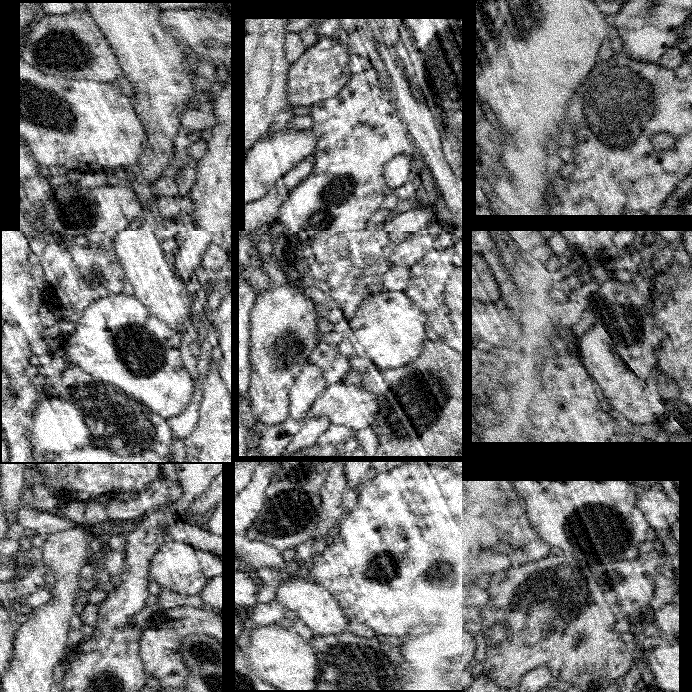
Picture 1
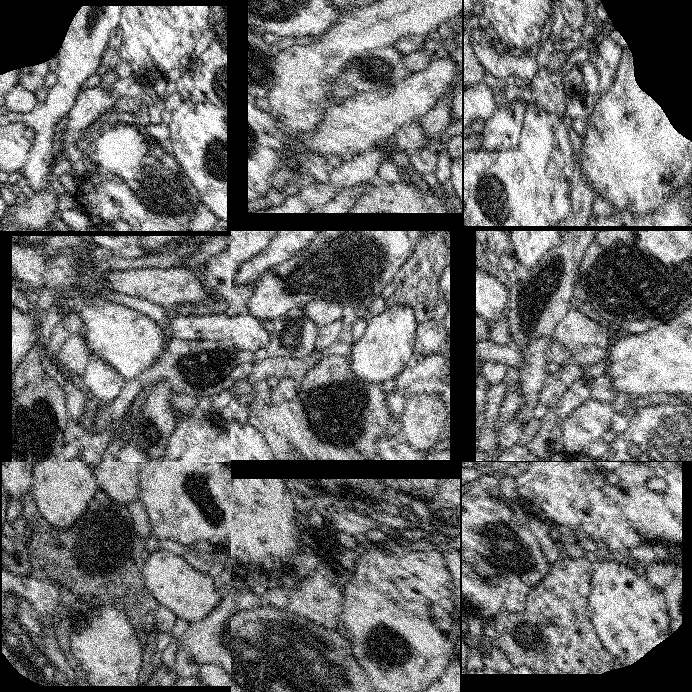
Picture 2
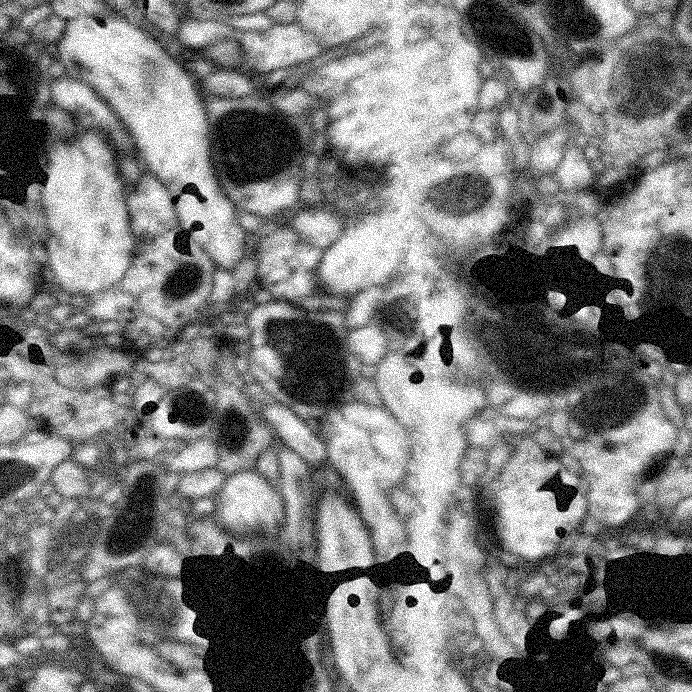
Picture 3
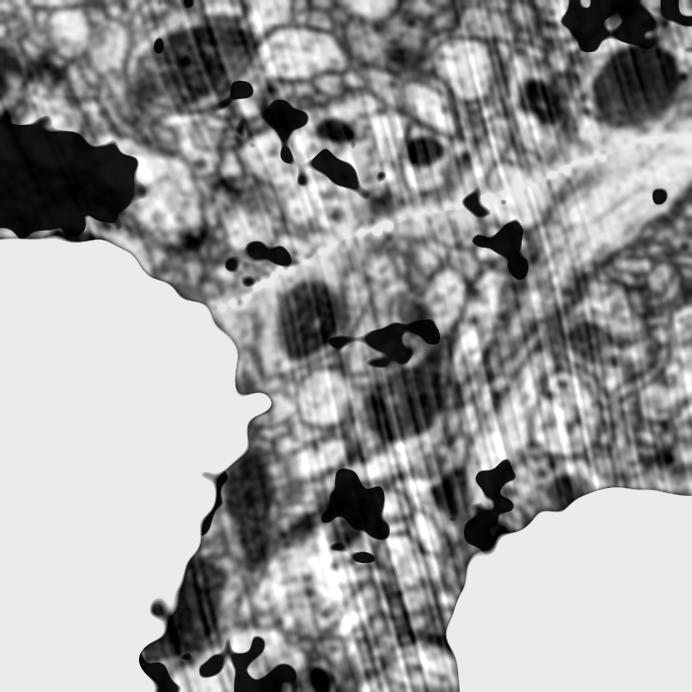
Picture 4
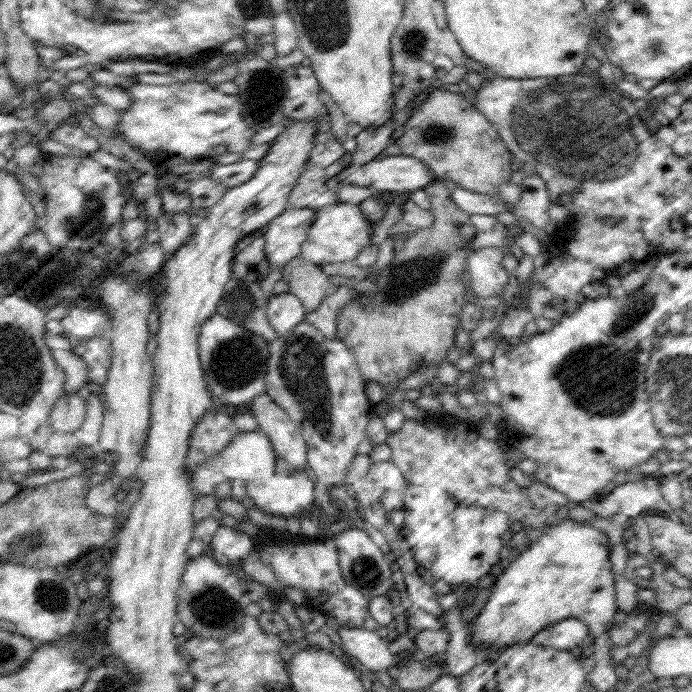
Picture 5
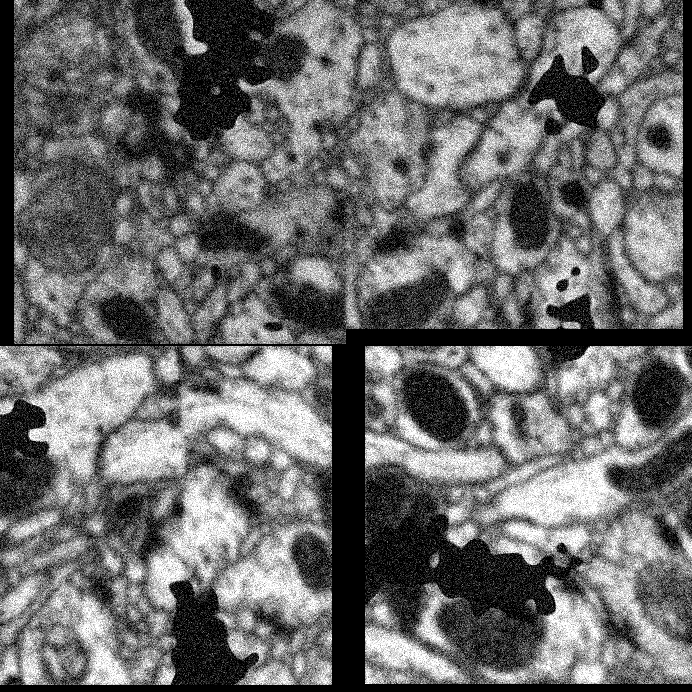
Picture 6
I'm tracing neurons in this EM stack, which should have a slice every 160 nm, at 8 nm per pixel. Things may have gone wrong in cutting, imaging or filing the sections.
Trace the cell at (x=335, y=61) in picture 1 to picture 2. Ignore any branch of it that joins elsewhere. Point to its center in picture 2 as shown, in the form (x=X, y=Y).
(x=550, y=91)

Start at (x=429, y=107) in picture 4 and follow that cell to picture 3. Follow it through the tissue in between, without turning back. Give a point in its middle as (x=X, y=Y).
(x=285, y=45)

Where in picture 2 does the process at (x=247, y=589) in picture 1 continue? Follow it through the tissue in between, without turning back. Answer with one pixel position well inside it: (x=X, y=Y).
(x=103, y=384)

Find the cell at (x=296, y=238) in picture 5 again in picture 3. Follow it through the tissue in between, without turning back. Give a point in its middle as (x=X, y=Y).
(x=406, y=396)

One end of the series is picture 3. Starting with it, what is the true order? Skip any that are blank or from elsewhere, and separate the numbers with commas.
3, 6, 5, 4, 2, 1

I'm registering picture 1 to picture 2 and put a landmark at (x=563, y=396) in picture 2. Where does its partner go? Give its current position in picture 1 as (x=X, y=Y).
(x=501, y=173)

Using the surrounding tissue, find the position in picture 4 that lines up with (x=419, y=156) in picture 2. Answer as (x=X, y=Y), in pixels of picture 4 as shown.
(x=427, y=483)

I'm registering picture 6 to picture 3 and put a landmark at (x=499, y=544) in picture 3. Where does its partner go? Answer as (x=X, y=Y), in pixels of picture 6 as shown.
(x=164, y=532)

